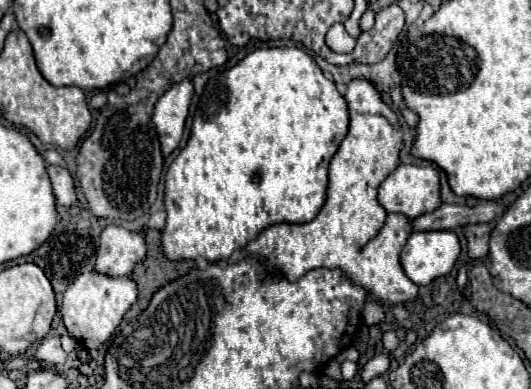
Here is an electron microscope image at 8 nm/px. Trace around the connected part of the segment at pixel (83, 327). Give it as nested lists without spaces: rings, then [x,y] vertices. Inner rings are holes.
[[[95,271],[81,273],[65,291],[61,317],[67,331],[87,349],[103,345],[119,327],[127,309],[137,301],[137,285],[131,277],[107,277]]]

